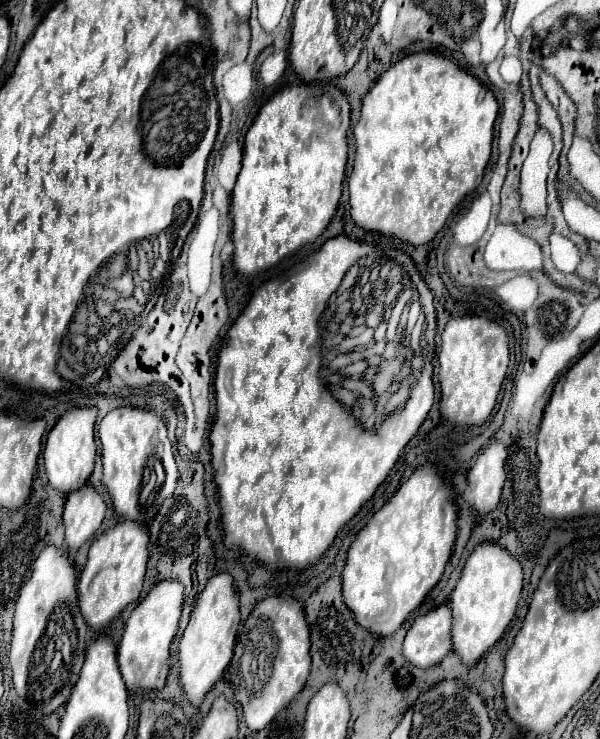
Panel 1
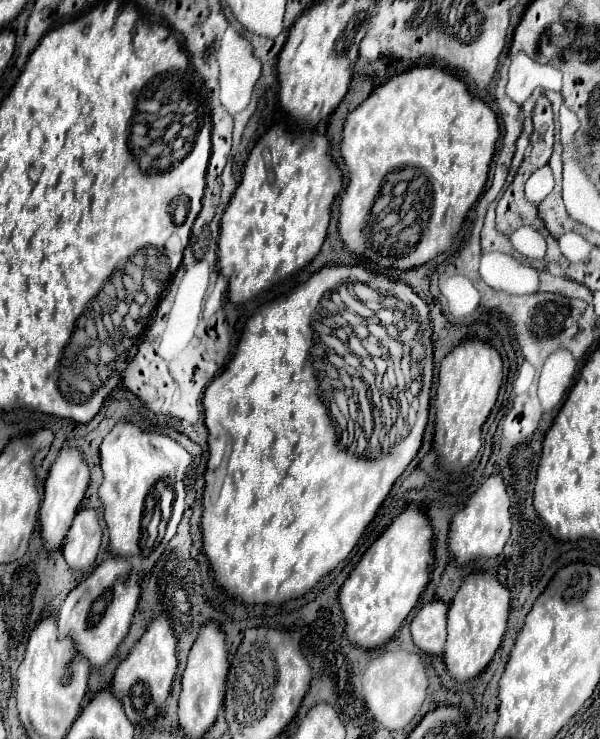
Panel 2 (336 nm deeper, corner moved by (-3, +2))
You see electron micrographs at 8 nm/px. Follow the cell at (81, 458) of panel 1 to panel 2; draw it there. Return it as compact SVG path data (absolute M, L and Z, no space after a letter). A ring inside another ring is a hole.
M62 450L46 478L44 498L42 498L42 506L40 506L40 532L42 532L42 540L44 540L44 546L48 552L62 548L66 532L68 532L68 528L78 512L78 506L84 498L84 492L88 488L88 480L90 480L90 470L88 470L86 462L82 460L80 452Z

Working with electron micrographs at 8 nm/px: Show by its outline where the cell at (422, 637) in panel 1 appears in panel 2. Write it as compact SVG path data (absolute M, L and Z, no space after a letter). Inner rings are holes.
M432 600L418 610L410 630L412 642L426 654L442 654L446 642L446 612L448 604Z

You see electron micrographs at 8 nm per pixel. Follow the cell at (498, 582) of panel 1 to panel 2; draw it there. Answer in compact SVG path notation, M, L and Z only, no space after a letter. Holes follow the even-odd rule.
M480 572L464 578L448 610L448 640L444 650L444 664L456 682L476 678L490 664L506 632L508 610L510 590L506 590L494 574Z

